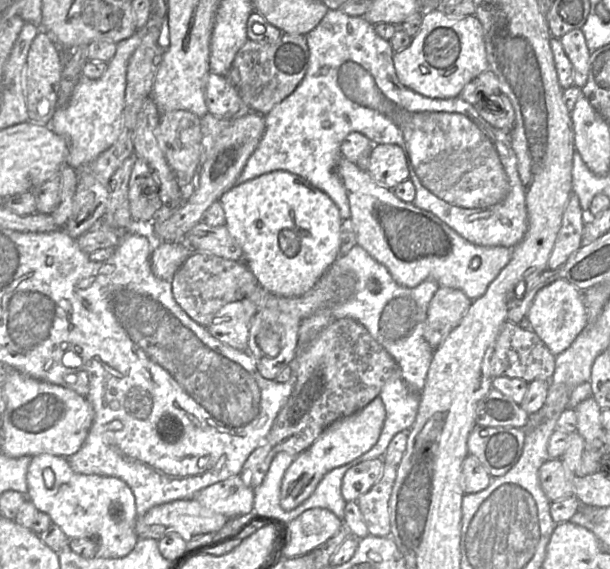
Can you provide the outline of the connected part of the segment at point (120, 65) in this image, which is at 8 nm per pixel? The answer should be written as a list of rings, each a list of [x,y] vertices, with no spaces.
[[[147,24],[131,37],[116,43],[115,55],[104,74],[94,80],[81,76],[67,105],[56,108],[49,127],[66,140],[69,146],[66,164],[70,167],[76,170],[86,167],[117,141],[122,130],[128,62],[140,45],[146,27]]]

